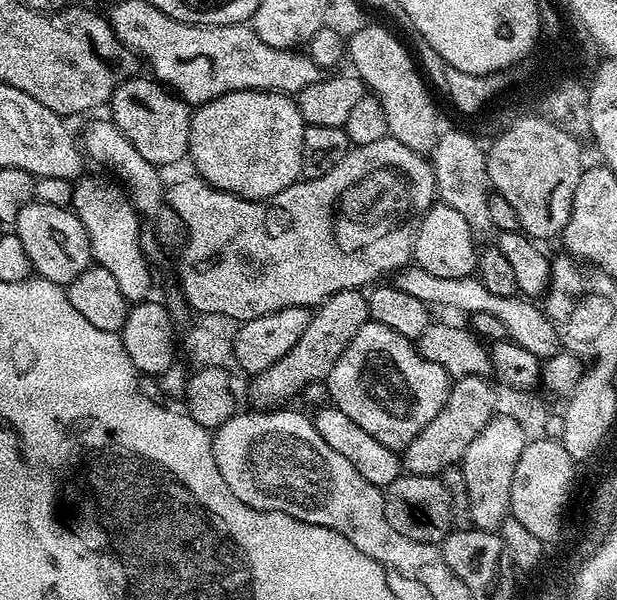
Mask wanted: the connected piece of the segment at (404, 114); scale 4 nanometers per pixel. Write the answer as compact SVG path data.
M367 23L347 40L346 53L349 62L352 61L354 65L355 74L363 80L367 90L378 98L384 111L384 117L386 117L388 135L400 141L402 145L406 145L408 149L414 149L415 152L423 155L431 154L440 136L438 115L431 95L433 92L419 71L415 58L410 57L407 49L392 32L380 25L373 25L373 23Z

